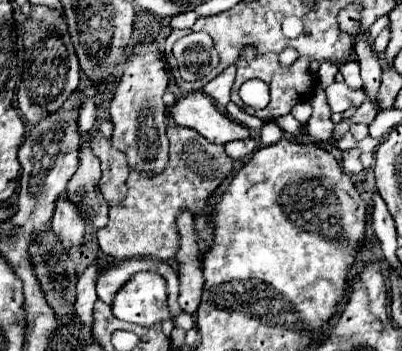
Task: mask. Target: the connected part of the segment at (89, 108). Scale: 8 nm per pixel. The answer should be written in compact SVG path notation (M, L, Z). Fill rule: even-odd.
M85 100L83 104L83 112L79 112L79 132L87 134L95 122L99 118L99 112L97 112L97 106L91 102L91 100Z

